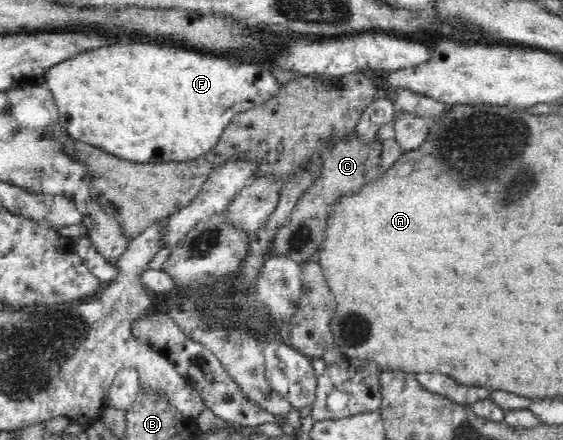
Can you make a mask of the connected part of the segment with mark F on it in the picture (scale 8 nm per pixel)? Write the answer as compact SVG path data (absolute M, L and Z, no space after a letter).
M149 40L101 46L47 68L44 85L56 105L58 124L72 138L126 160L152 164L192 160L216 144L220 132L236 113L260 104L278 89L279 83L272 73L255 62L242 64L238 58L218 58L214 52L180 50L174 46L158 48L158 44Z

